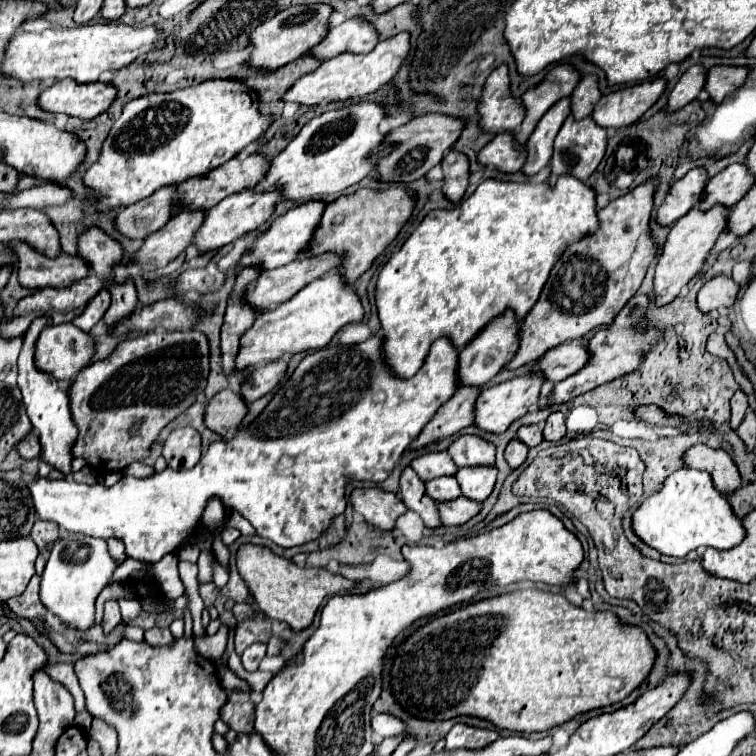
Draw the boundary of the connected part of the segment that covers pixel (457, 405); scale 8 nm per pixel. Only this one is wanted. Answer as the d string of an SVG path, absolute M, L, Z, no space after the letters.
M460 388L444 406L440 406L436 416L428 422L428 426L424 426L420 436L410 444L410 450L426 448L470 426L474 420L472 410L476 398L478 388Z

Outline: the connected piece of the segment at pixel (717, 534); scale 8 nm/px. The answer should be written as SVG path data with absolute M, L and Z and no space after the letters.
M680 468L672 472L662 488L644 498L632 512L632 532L660 554L684 558L688 552L706 546L730 550L744 540L742 520L732 512L728 498L712 486L712 478L702 470Z

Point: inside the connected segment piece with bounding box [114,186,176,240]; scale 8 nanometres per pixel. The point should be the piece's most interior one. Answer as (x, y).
(138, 221)

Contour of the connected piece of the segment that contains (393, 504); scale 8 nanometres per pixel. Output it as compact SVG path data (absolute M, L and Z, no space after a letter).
M358 488L352 492L350 502L354 512L360 512L368 524L384 532L394 530L398 516L408 510L396 494L388 494L380 488Z

